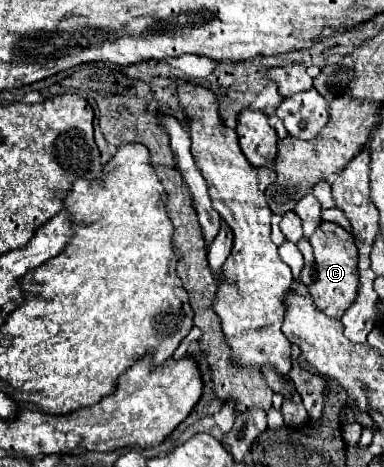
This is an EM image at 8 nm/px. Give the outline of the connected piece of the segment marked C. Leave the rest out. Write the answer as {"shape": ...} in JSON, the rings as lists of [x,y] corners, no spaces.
{"shape":[[[321,222],[309,238],[315,252],[315,280],[309,284],[309,292],[317,310],[331,318],[341,318],[345,310],[355,302],[359,292],[359,270],[357,270],[357,246],[353,236],[339,224]]]}

